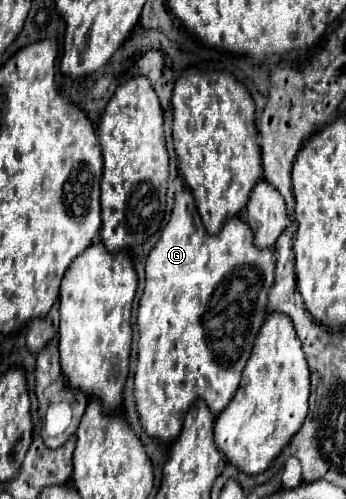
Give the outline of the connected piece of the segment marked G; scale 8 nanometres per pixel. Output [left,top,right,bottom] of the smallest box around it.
[134,191,274,445]

